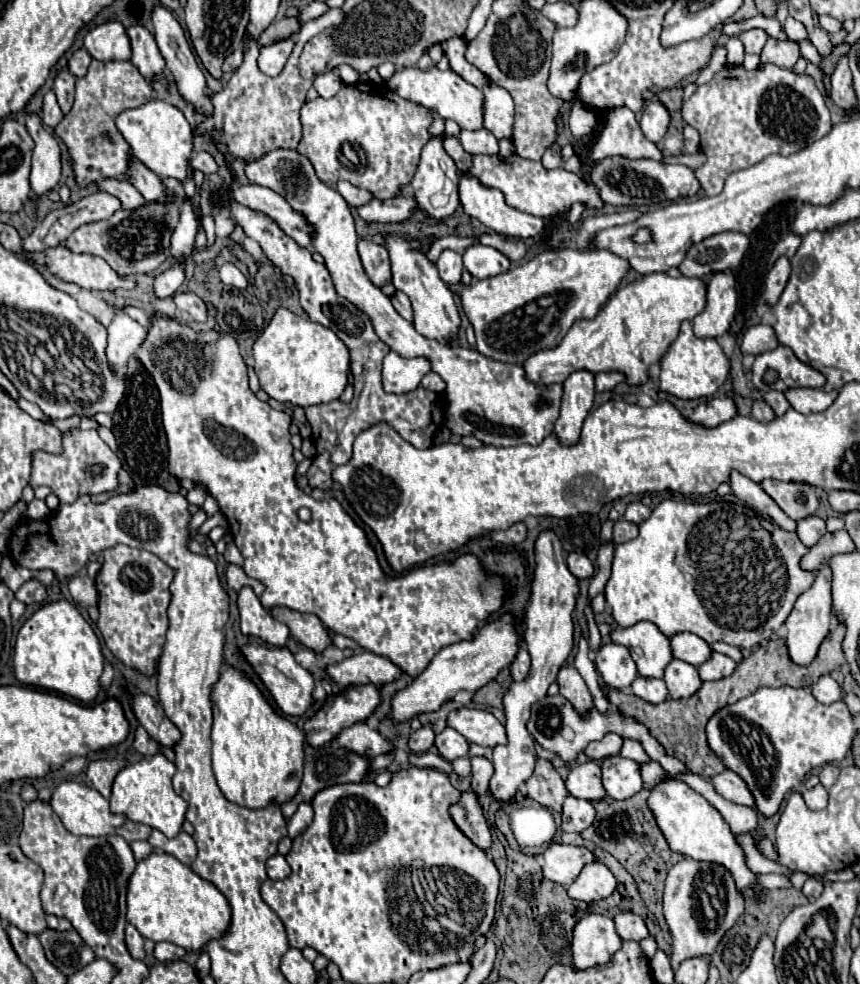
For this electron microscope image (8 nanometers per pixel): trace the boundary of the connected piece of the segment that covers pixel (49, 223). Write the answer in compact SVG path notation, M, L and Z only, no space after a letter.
M101 191L89 197L83 197L77 203L65 205L61 209L51 211L29 237L23 239L23 247L27 251L43 251L43 247L57 247L63 243L79 225L109 219L121 203L117 197Z

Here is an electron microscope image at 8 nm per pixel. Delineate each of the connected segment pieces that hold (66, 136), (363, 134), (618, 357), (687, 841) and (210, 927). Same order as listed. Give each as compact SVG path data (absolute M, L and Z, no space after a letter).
M93 59L85 77L77 79L77 93L71 111L55 127L55 133L69 149L75 183L87 187L103 179L127 179L131 165L131 147L115 127L115 119L125 109L141 107L153 99L151 85L139 75L131 61L97 61Z
M355 83L343 87L331 99L317 97L303 105L301 109L303 137L297 145L297 151L311 161L317 177L323 183L333 185L335 181L345 179L359 189L367 189L375 198L385 200L401 195L405 187L411 183L417 171L421 149L429 139L433 139L433 135L429 133L431 121L433 121L431 111L415 103L407 103L405 99L399 99L399 95L395 95L395 91L387 89L385 85Z
M649 273L639 277L637 281L619 287L617 293L609 299L609 303L599 311L595 319L579 319L573 323L569 333L561 339L557 347L541 349L533 353L529 359L521 363L525 369L525 377L537 385L551 385L551 383L563 383L571 371L577 371L579 367L599 373L599 371L621 371L627 375L627 383L639 385L647 381L647 367L661 361L667 347L677 339L679 325L685 319L693 319L699 315L707 303L707 283L699 277L669 277L667 273Z
M665 777L661 783L657 783L649 791L647 805L655 817L661 833L665 835L671 851L697 859L697 861L719 863L735 875L737 887L741 889L741 893L745 897L755 899L761 895L761 887L755 883L755 873L749 871L749 867L743 859L743 849L735 843L735 837L733 837L731 829L727 827L727 823L723 821L719 811L715 811L715 807L711 807L711 803L707 803L707 799L703 799L699 793L695 793L685 781L681 781L677 777Z
M153 851L147 859L139 861L127 881L127 921L139 929L139 933L151 941L169 941L187 951L199 951L209 939L223 935L231 923L231 907L225 895L209 881L201 879L187 865L169 853Z

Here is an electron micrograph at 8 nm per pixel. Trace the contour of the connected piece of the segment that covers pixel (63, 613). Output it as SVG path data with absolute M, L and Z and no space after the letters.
M65 599L47 603L35 611L19 629L15 639L13 669L19 683L51 689L81 703L91 703L97 697L103 663L105 659L95 631L81 617L75 605Z

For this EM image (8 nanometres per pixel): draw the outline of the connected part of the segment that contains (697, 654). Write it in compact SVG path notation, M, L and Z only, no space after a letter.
M677 633L677 635L669 637L669 643L671 643L673 657L677 657L689 665L695 665L695 667L699 667L701 663L705 663L711 657L709 645L693 633Z

